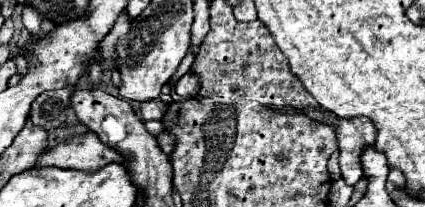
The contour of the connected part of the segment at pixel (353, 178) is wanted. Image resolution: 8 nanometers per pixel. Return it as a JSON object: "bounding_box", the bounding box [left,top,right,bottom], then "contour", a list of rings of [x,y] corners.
{"bounding_box":[309,112,377,186],"contour":[[[309,112],[311,118],[315,120],[331,120],[331,124],[337,130],[337,140],[339,140],[339,164],[341,164],[341,174],[343,180],[349,186],[355,186],[359,178],[363,176],[363,166],[361,166],[361,154],[375,144],[377,130],[375,124],[363,116],[355,120],[343,120],[337,118],[333,112],[321,114],[321,112]]]}

